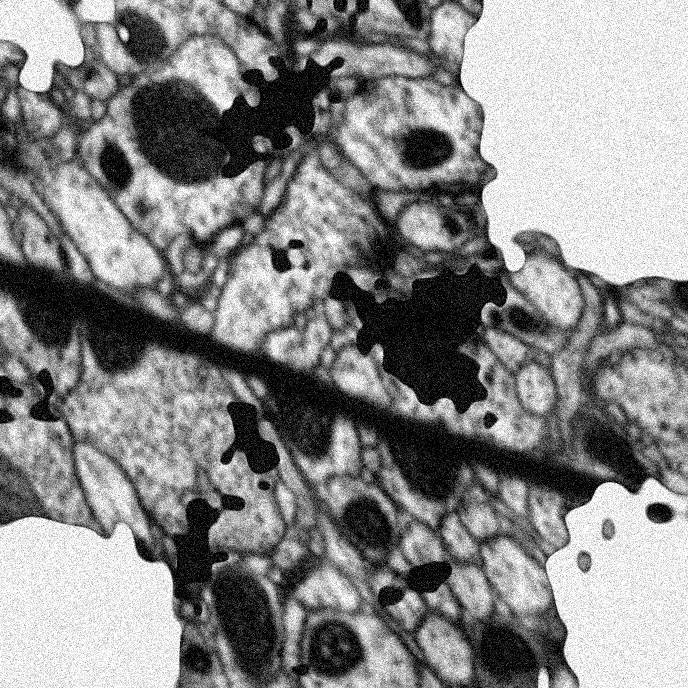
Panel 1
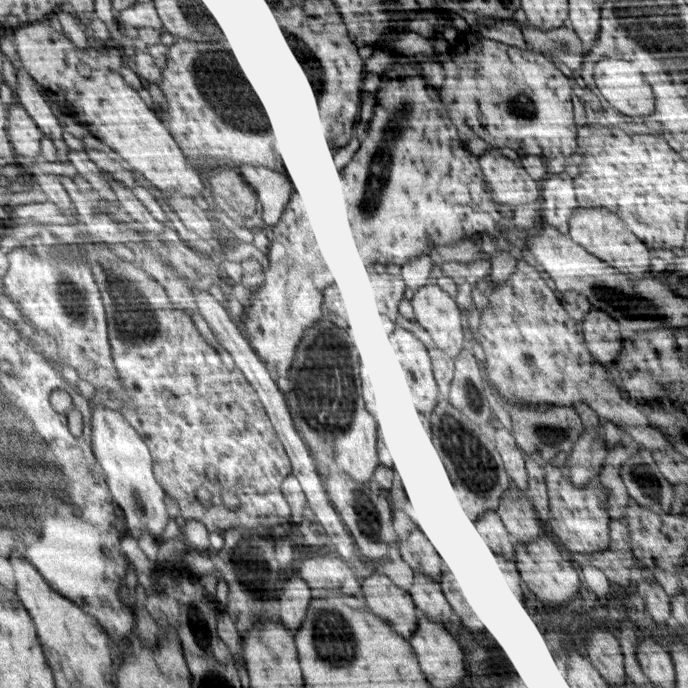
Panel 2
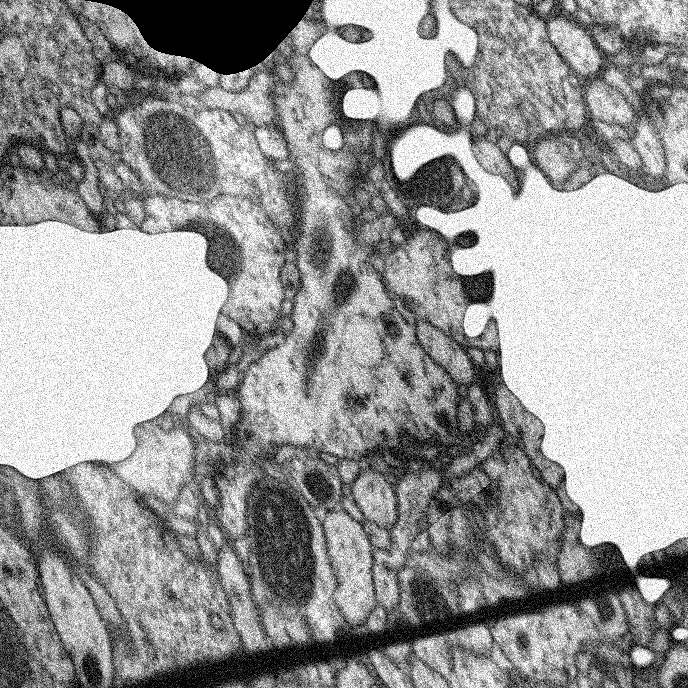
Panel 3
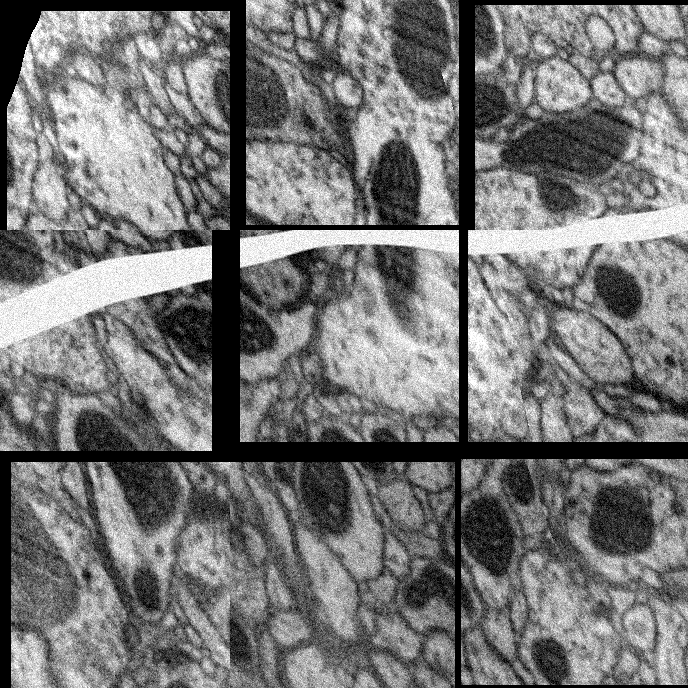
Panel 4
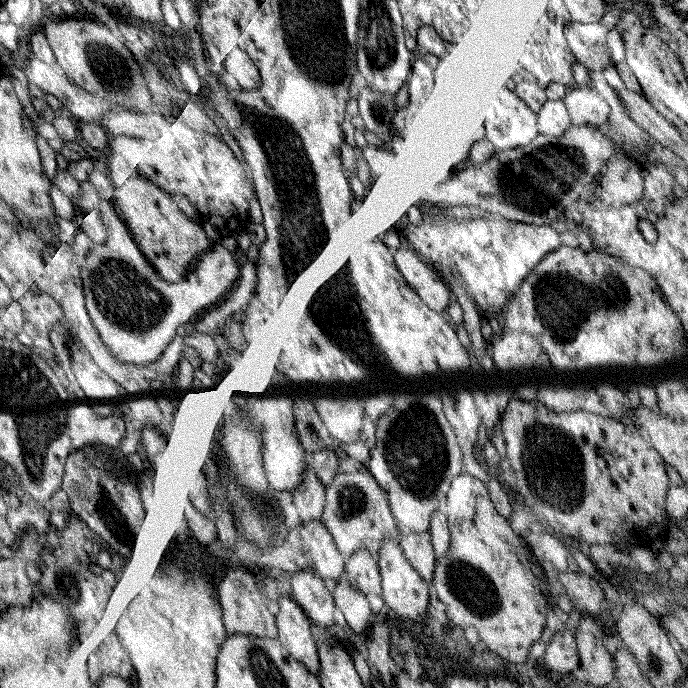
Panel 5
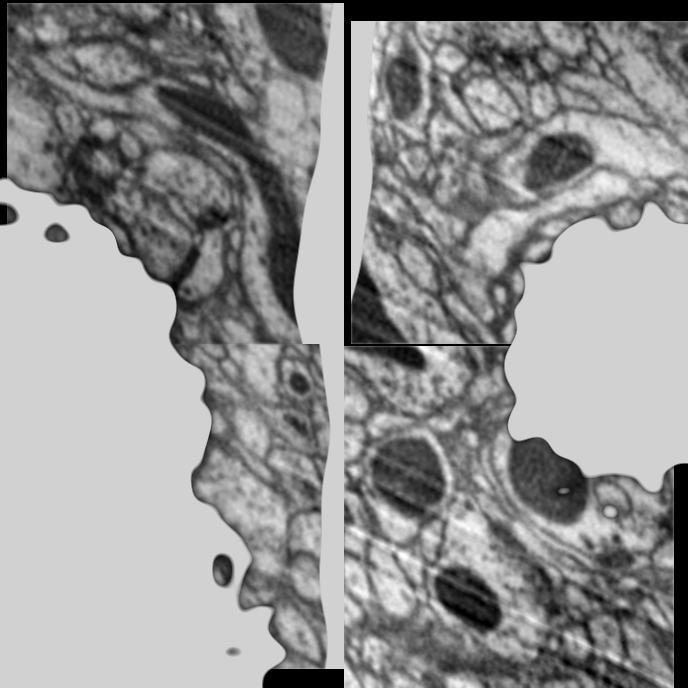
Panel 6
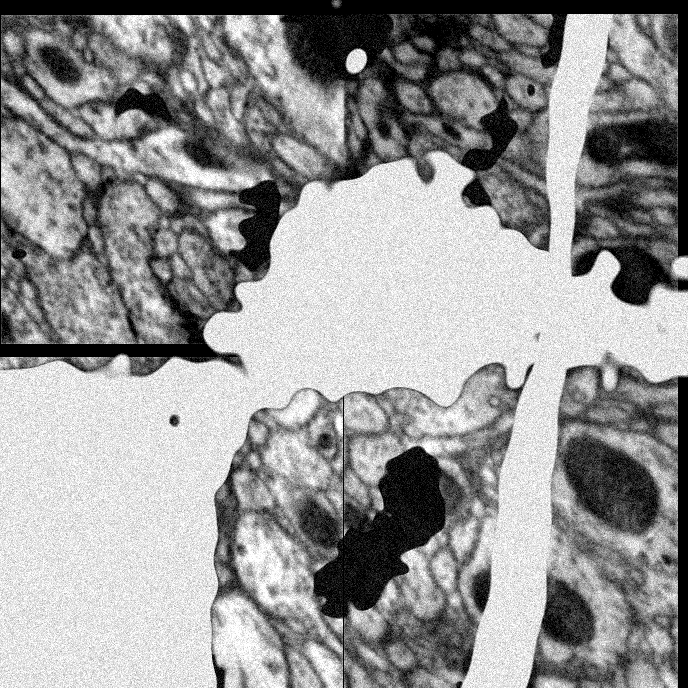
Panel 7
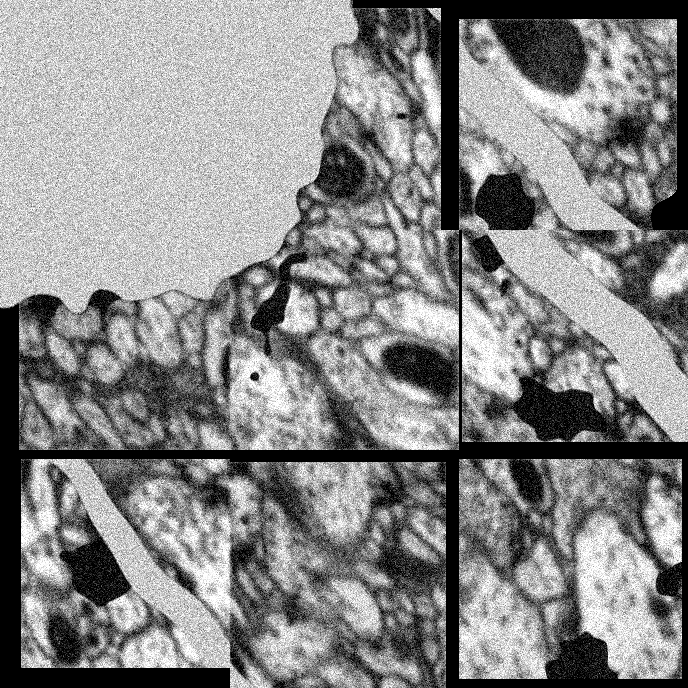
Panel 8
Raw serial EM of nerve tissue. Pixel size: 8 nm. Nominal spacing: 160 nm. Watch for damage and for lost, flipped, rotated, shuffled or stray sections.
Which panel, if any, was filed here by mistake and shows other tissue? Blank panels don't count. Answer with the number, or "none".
none

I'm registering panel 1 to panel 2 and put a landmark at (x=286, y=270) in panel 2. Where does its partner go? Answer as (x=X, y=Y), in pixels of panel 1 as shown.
(x=241, y=327)

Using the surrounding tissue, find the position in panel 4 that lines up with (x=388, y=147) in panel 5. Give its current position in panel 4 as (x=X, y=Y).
(x=490, y=145)

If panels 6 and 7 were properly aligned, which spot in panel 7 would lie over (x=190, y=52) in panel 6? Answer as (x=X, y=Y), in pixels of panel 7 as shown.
(x=214, y=100)

